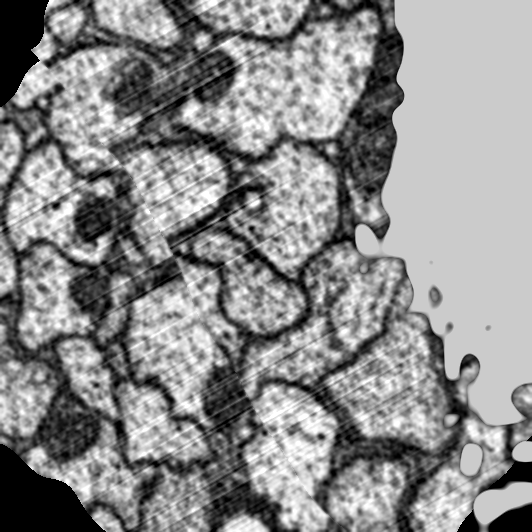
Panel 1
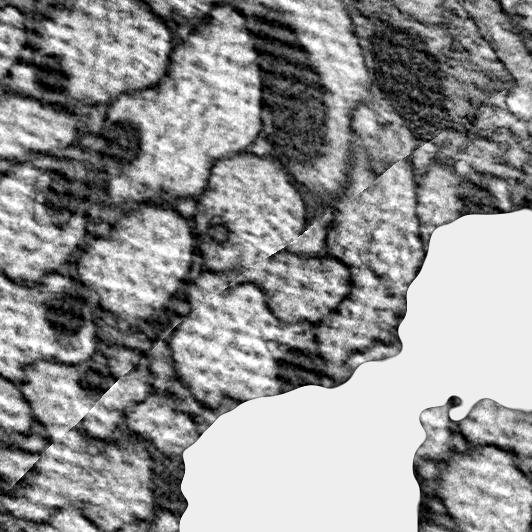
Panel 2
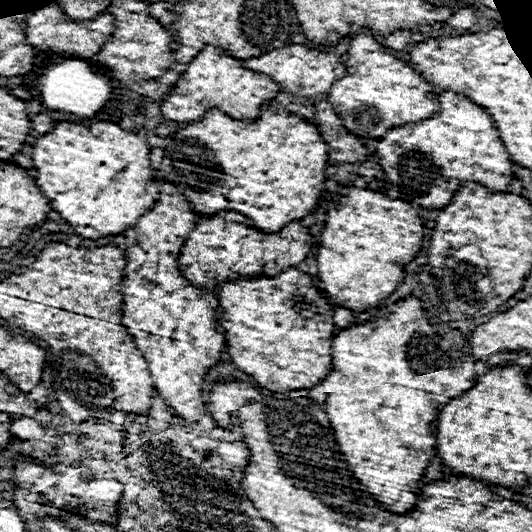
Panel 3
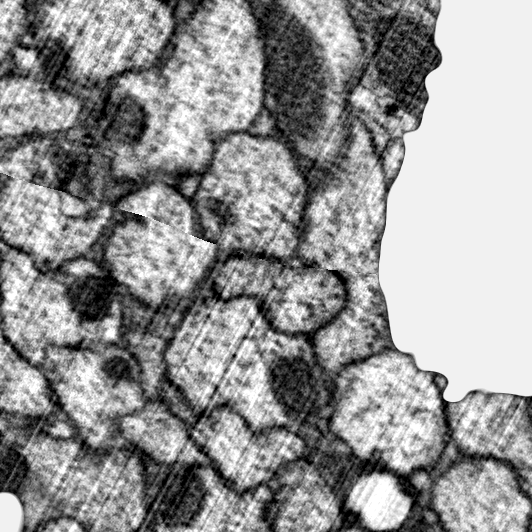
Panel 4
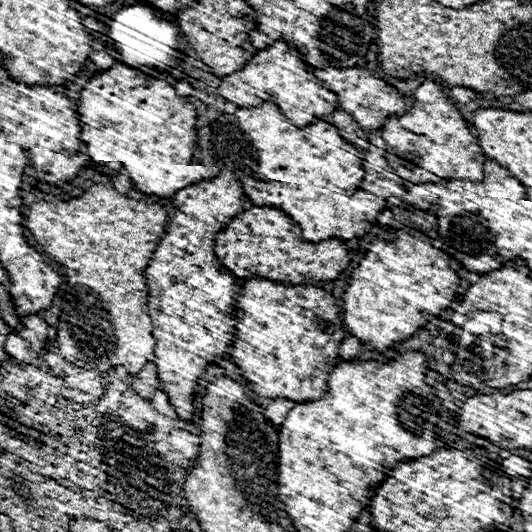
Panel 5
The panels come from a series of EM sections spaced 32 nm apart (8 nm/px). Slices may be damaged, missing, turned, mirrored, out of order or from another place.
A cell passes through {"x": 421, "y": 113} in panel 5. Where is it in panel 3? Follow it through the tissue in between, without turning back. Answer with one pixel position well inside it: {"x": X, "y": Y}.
{"x": 379, "y": 92}

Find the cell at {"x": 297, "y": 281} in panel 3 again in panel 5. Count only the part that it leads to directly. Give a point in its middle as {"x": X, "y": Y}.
{"x": 287, "y": 336}

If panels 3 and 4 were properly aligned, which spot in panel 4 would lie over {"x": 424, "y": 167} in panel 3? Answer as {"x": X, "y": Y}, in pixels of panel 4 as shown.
{"x": 83, "y": 303}

